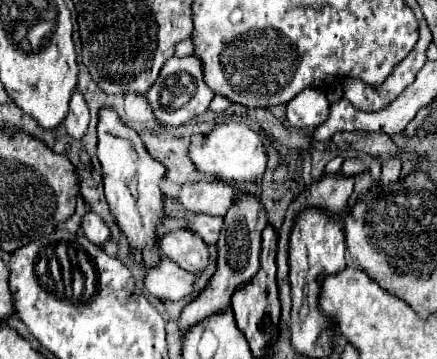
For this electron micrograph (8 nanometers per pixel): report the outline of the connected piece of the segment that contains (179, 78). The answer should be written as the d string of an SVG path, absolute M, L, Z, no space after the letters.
M188 55L188 57L170 57L164 63L164 69L160 71L160 77L156 79L156 85L152 85L152 89L146 93L146 97L152 105L154 117L162 125L168 123L168 125L176 127L176 125L184 125L192 117L198 117L202 113L206 113L214 93L204 83L202 61L196 59L196 55Z

